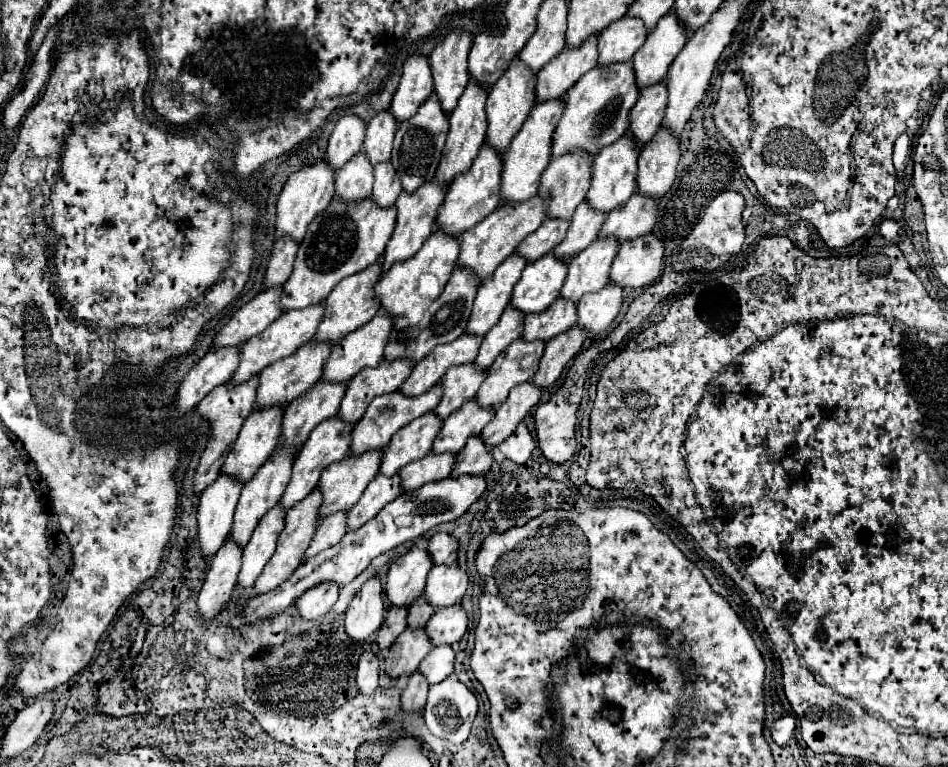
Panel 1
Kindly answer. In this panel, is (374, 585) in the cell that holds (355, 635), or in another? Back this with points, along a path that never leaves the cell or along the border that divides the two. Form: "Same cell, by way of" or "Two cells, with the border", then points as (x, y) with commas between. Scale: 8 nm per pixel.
Same cell, by way of (362, 610)

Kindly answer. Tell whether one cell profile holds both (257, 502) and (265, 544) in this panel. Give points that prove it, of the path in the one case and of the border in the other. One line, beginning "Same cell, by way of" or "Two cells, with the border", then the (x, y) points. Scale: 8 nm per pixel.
Two cells, with the border (242, 549), (245, 548), (249, 539), (253, 536), (261, 519), (264, 519), (264, 516), (270, 510), (273, 510), (273, 507), (279, 506)

